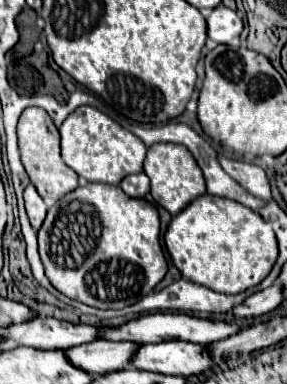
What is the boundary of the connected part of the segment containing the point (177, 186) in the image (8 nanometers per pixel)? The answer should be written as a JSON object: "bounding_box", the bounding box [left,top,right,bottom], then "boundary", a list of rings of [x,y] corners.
{"bounding_box":[143,143,205,215],"boundary":[[[173,143],[151,145],[147,149],[143,171],[151,179],[151,197],[171,215],[177,215],[195,197],[205,193],[205,177],[197,167],[197,161],[193,159],[193,155],[189,155],[189,151],[185,151],[185,147],[181,145],[173,145]]]}

